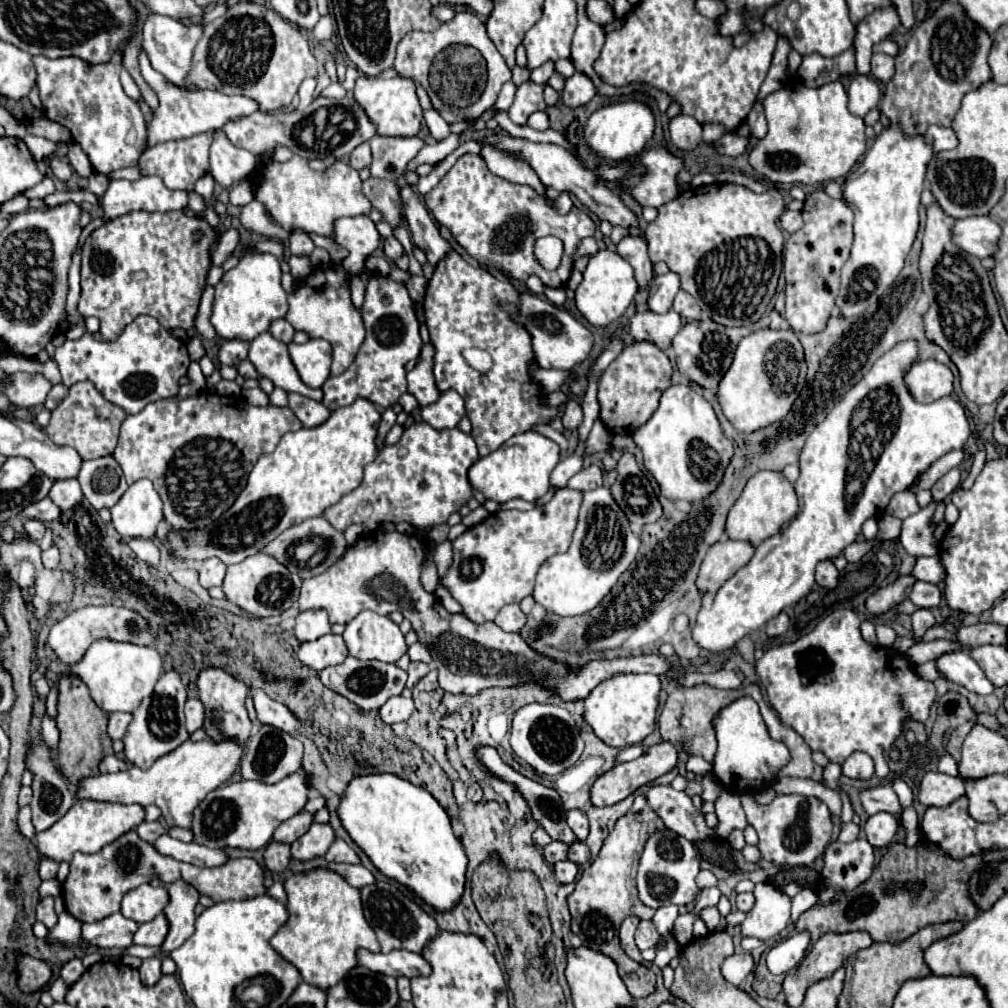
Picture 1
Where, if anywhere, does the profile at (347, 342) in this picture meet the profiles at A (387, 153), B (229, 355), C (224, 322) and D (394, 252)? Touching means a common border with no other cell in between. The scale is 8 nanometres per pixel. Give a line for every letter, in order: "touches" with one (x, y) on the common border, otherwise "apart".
A: apart
B: apart
C: touches (287, 305)
D: apart

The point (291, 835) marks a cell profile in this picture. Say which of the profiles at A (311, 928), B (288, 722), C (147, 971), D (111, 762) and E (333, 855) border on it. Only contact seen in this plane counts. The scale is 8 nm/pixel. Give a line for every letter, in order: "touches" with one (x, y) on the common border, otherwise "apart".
A: apart
B: apart
C: apart
D: apart
E: apart

